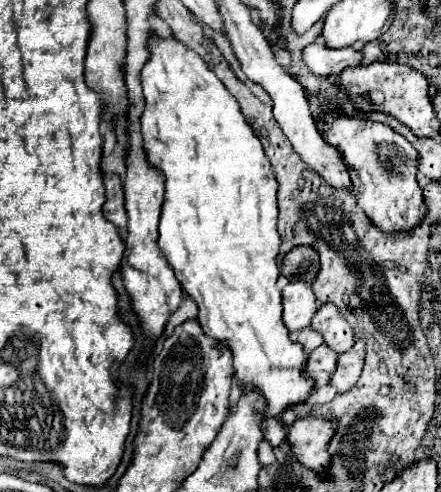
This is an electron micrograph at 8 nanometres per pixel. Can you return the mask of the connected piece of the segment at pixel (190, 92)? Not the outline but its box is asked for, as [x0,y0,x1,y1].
[142,37,314,421]

